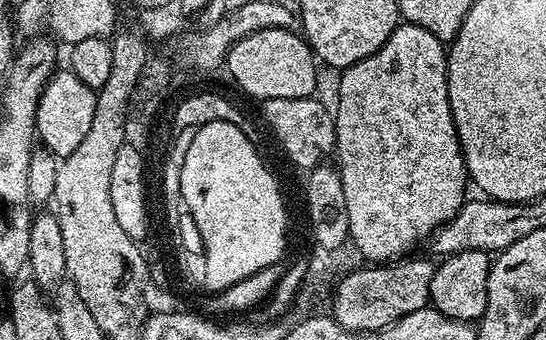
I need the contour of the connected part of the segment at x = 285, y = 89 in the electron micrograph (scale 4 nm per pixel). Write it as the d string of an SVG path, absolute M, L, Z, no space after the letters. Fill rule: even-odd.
M288 30L256 31L234 43L226 59L232 78L252 98L310 98L316 91L317 59L300 34Z

